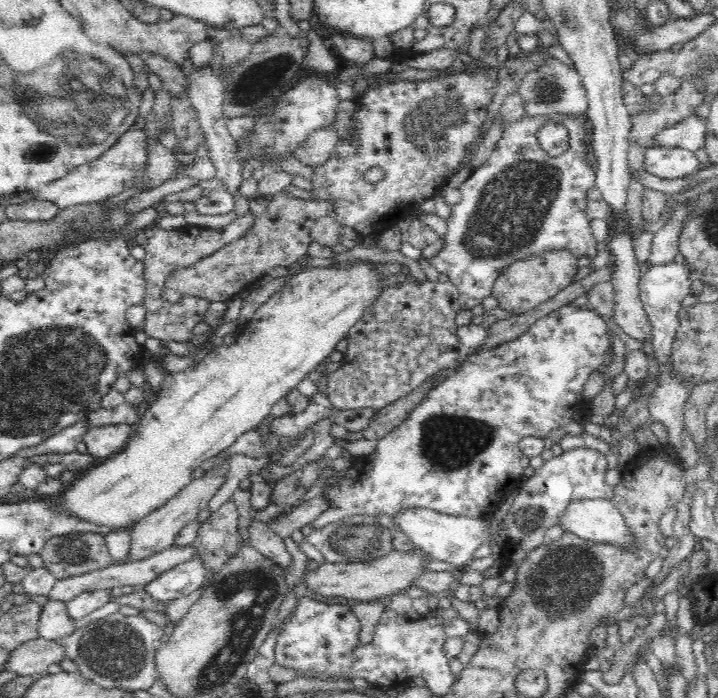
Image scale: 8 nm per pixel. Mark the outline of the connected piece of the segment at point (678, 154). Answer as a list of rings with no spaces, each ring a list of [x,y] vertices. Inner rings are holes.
[[[650,146],[646,156],[647,172],[664,178],[686,176],[700,168],[700,160],[695,152],[684,148],[662,149]]]

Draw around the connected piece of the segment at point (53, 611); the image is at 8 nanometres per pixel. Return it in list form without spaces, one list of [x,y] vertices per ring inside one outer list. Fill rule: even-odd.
[[[58,603],[44,608],[39,623],[40,636],[59,642],[76,631],[75,619],[70,615],[66,604]]]

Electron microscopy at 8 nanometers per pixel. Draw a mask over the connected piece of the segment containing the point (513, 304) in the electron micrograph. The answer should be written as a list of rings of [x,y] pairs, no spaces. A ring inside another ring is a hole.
[[[568,247],[544,249],[507,265],[492,283],[491,295],[508,314],[519,315],[560,294],[573,283],[580,257]]]

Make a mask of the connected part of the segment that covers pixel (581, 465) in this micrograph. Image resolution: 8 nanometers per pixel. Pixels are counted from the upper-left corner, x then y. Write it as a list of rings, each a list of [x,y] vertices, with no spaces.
[[[576,448],[565,452],[559,457],[547,457],[547,463],[520,485],[516,490],[517,496],[502,518],[501,529],[505,545],[501,548],[500,581],[502,584],[516,583],[519,571],[528,556],[546,544],[546,532],[559,524],[560,515],[572,500],[580,497],[613,497],[613,488],[604,481],[608,472],[606,455],[600,450]]]

